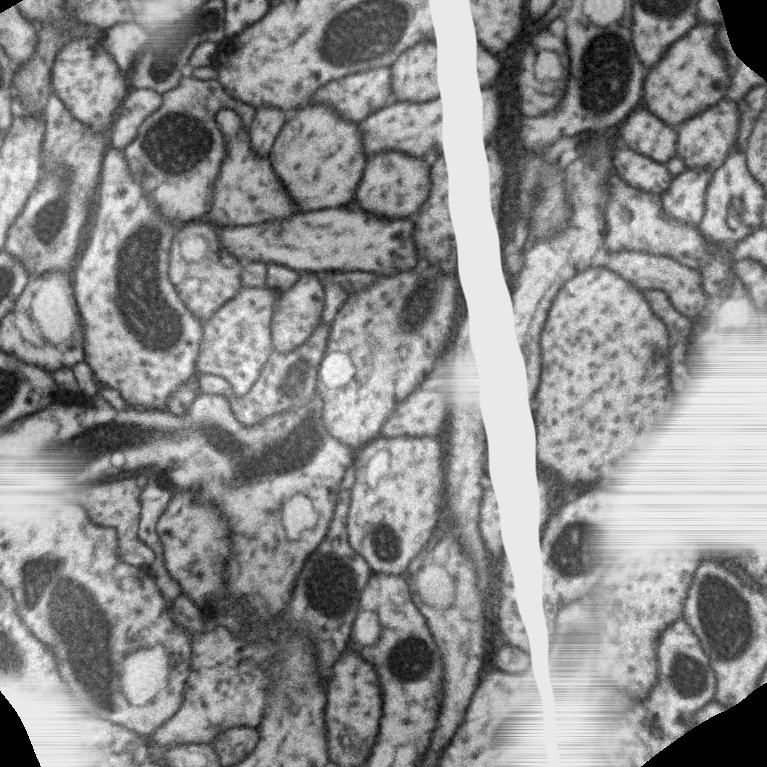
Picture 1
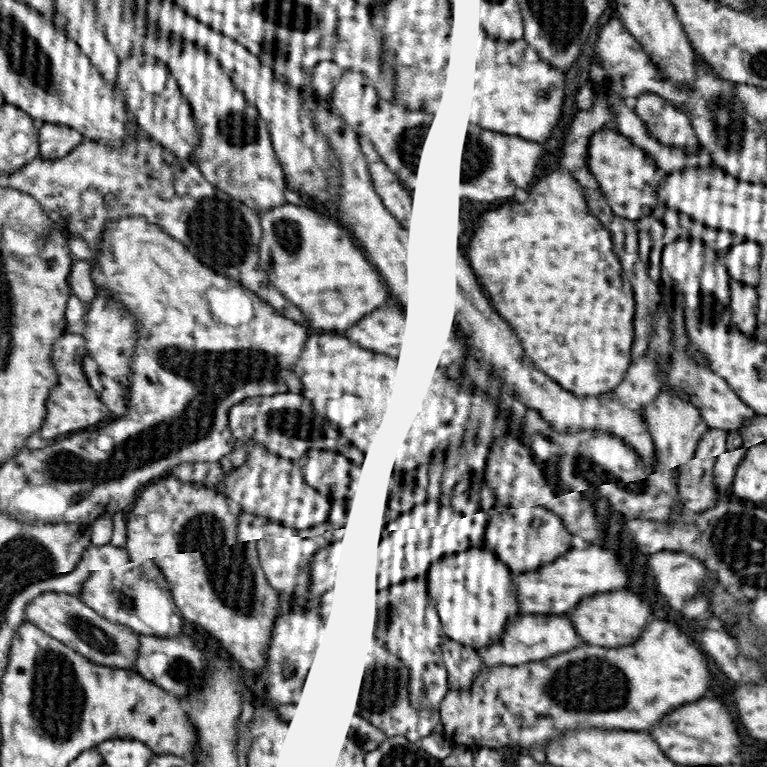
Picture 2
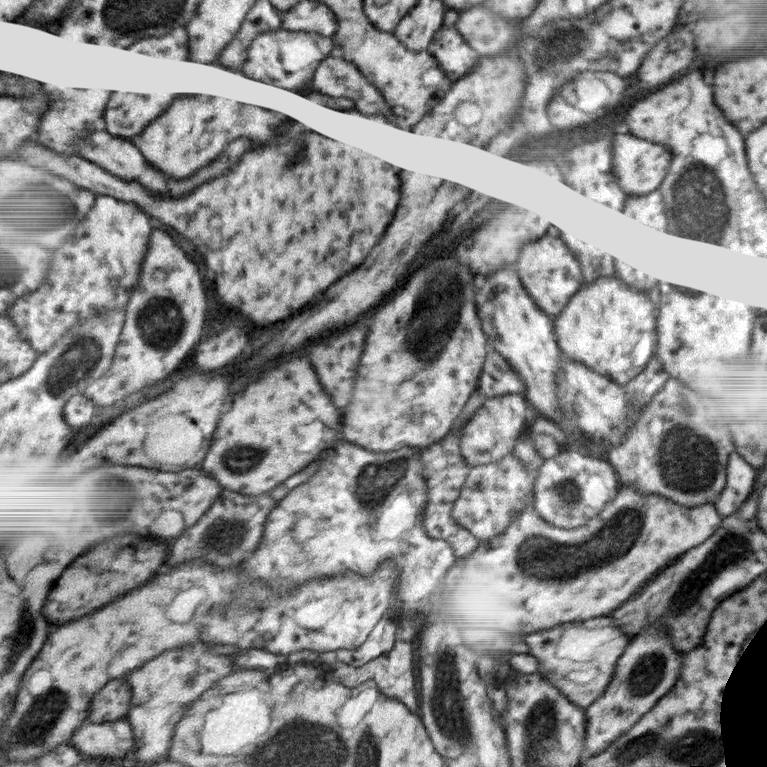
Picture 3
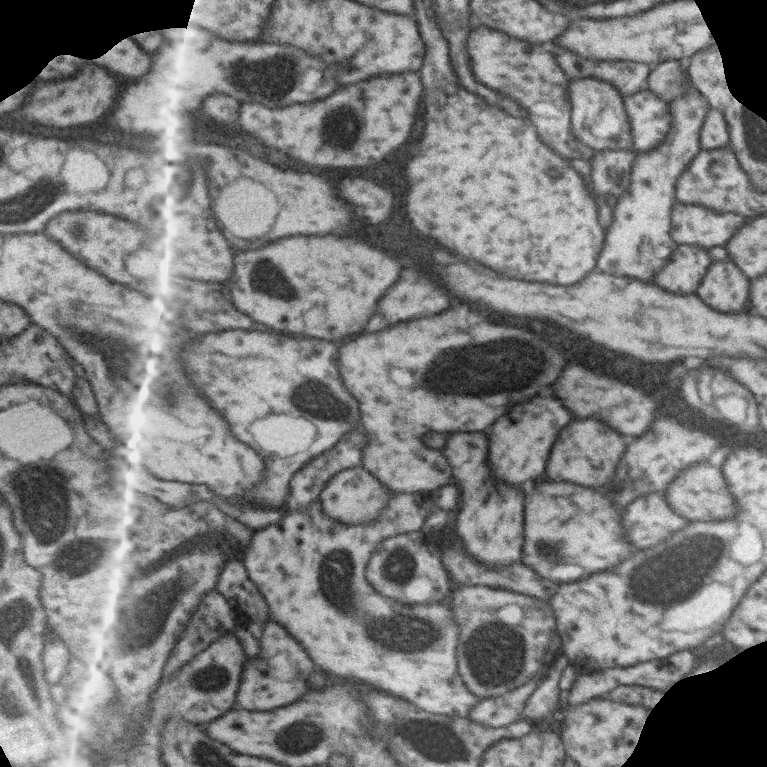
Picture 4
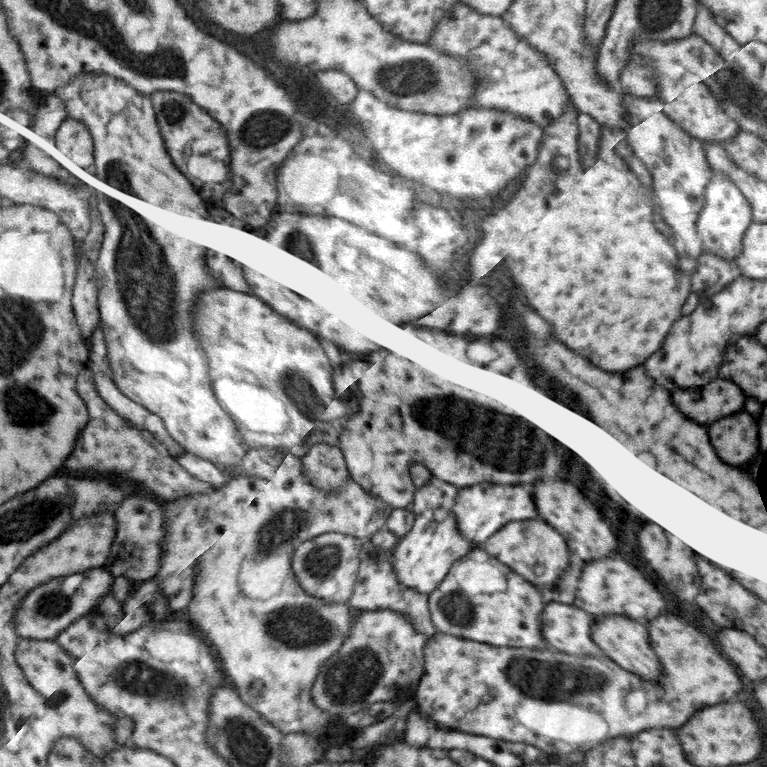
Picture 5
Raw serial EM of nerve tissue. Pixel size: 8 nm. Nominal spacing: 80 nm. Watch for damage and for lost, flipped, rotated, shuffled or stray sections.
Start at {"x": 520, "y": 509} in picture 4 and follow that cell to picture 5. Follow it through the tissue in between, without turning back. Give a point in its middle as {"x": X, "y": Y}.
{"x": 424, "y": 557}

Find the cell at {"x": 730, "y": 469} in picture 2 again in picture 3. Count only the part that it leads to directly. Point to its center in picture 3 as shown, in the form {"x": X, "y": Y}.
{"x": 454, "y": 55}

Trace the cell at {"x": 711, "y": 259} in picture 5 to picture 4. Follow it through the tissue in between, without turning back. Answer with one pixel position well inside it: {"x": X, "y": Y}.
{"x": 611, "y": 169}

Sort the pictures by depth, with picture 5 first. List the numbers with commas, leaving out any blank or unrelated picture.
5, 4, 3, 1, 2

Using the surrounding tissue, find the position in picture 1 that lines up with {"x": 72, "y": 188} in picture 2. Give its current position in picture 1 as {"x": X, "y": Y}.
{"x": 223, "y": 694}

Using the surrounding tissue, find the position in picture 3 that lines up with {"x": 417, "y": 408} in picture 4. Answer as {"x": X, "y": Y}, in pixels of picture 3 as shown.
{"x": 442, "y": 394}

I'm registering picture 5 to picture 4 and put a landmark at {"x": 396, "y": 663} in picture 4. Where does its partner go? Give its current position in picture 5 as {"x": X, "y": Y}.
{"x": 257, "y": 650}

